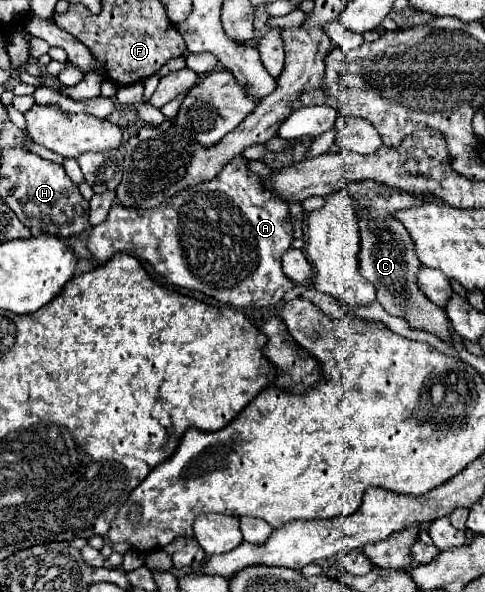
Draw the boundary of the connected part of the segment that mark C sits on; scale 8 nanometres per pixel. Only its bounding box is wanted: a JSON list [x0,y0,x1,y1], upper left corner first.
[344,182,452,346]

